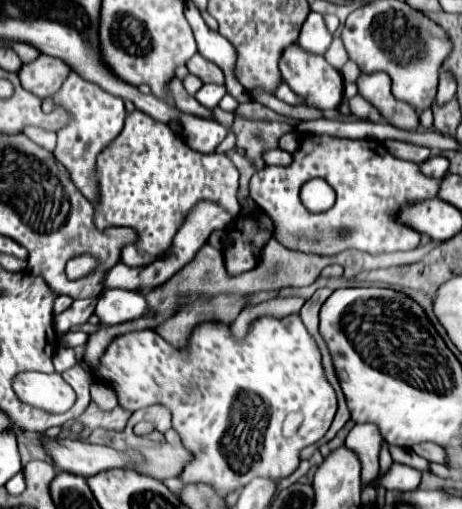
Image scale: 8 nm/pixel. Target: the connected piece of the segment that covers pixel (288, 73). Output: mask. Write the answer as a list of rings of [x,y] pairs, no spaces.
[[[294,42],[282,52],[278,68],[280,68],[282,80],[290,86],[290,90],[296,96],[302,96],[302,102],[306,106],[318,108],[318,110],[332,110],[332,108],[340,106],[340,102],[344,98],[344,80],[342,80],[342,74],[324,60],[324,56],[310,54]]]

